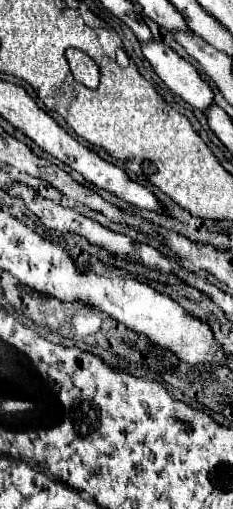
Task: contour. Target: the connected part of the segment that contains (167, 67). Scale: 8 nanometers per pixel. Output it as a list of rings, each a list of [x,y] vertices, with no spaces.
[[[151,38],[149,42],[139,42],[139,44],[141,44],[143,56],[151,62],[151,66],[159,74],[159,78],[177,96],[181,96],[185,102],[189,102],[193,108],[205,112],[205,106],[209,106],[213,102],[213,92],[201,80],[199,72],[193,68],[193,64],[183,60],[161,40]]]

